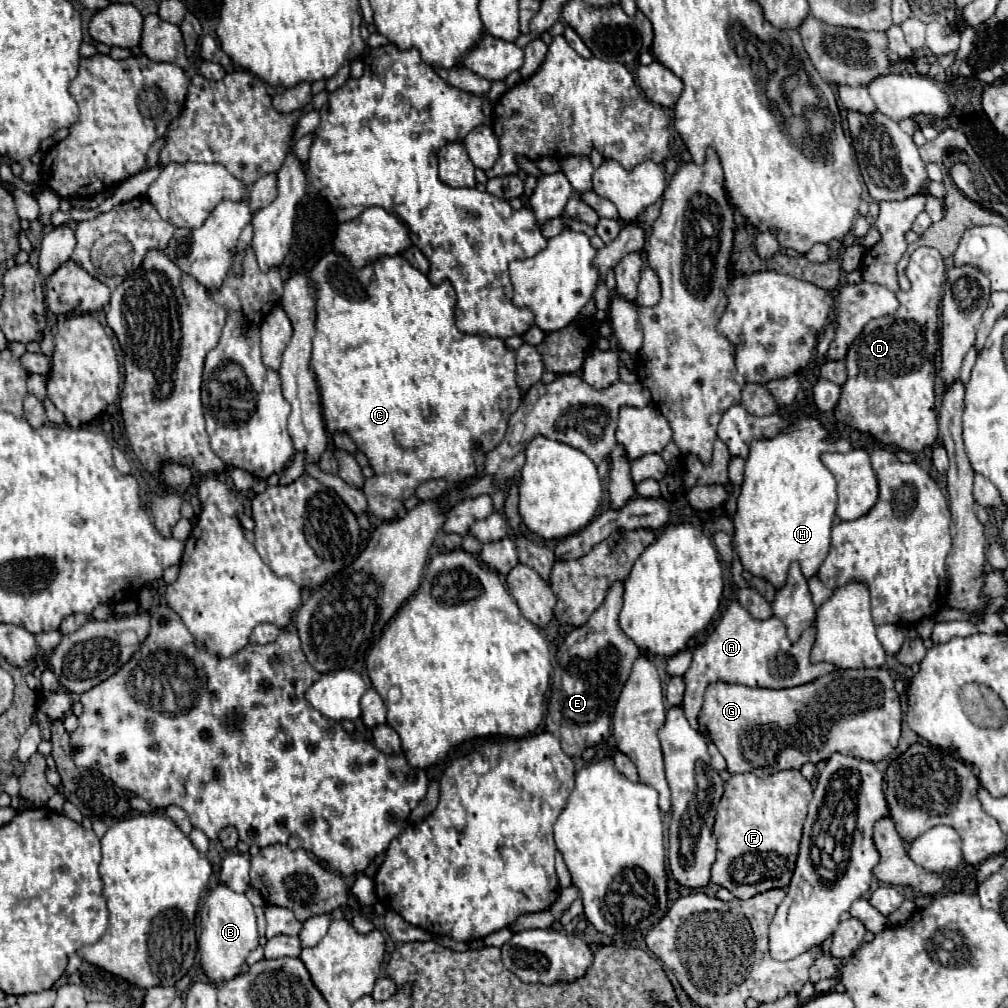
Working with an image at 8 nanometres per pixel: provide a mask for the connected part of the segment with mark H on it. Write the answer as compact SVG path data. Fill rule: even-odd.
M801 416L795 420L783 434L771 440L755 440L751 444L751 452L745 464L745 480L741 486L741 494L737 498L737 512L733 516L735 526L735 554L739 556L743 568L753 576L761 576L769 580L775 590L783 586L787 580L787 572L791 562L801 564L803 576L809 580L817 574L821 562L827 558L831 544L831 522L837 506L837 484L833 474L821 462L823 452L851 452L853 446L849 440L841 438L837 442L829 442L829 432L821 426L819 420Z

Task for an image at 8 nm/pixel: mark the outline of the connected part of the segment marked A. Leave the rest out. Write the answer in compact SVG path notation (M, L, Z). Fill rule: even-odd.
M731 602L725 610L717 628L707 636L707 640L695 648L693 660L689 670L685 672L685 700L683 710L689 724L703 736L707 730L699 724L699 712L703 704L703 692L711 682L729 682L729 684L743 684L743 686L759 686L759 688L793 688L817 680L819 676L833 672L831 664L819 662L813 664L809 660L811 646L815 642L815 628L807 628L803 638L791 642L787 638L785 626L777 616L771 616L765 622L753 620L745 608L737 602Z

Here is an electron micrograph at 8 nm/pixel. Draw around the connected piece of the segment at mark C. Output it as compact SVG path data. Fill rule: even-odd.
M331 252L327 256L323 256L313 268L311 268L311 280L315 280L315 288L319 288L319 292L315 292L315 302L317 302L317 318L315 318L315 336L313 336L313 352L311 352L311 368L315 372L317 378L317 386L321 392L321 408L323 408L323 420L325 420L325 428L329 434L333 432L347 432L353 442L357 444L357 448L363 450L363 454L369 458L375 476L367 480L367 484L363 486L365 496L369 498L369 512L381 520L393 520L397 518L397 512L403 508L403 500L413 496L415 488L429 480L429 478L445 478L445 480L453 480L453 482L463 482L471 476L475 476L475 460L473 460L473 446L477 442L481 442L483 450L489 452L493 450L505 436L507 430L507 420L511 414L511 402L513 406L519 404L523 392L517 388L515 382L515 352L509 350L505 346L503 340L499 338L481 338L481 336L473 336L473 334L465 334L461 330L457 330L455 326L455 290L449 282L443 282L439 286L431 284L429 278L425 274L421 274L417 268L413 268L401 254L397 256L381 256L375 262L363 266L363 268L353 268L351 262L339 254L339 252Z

